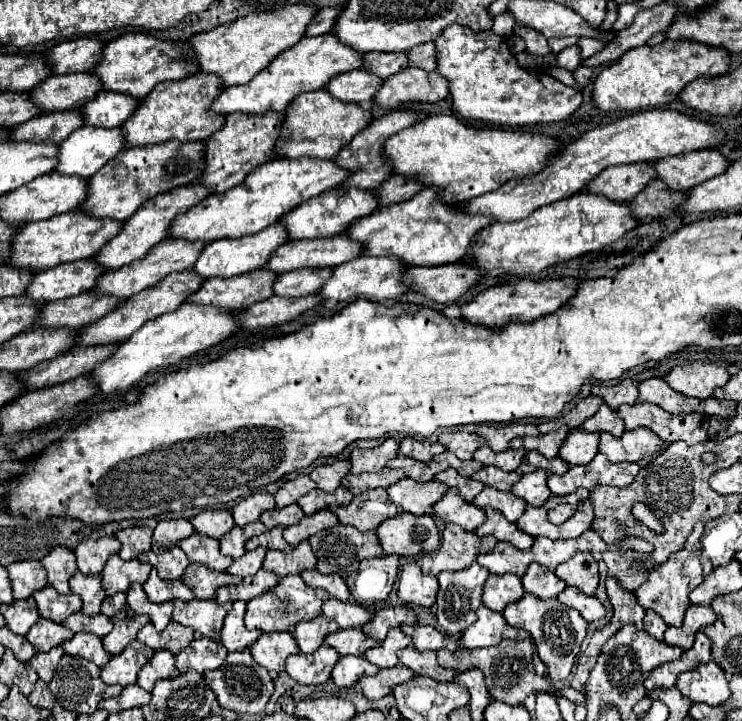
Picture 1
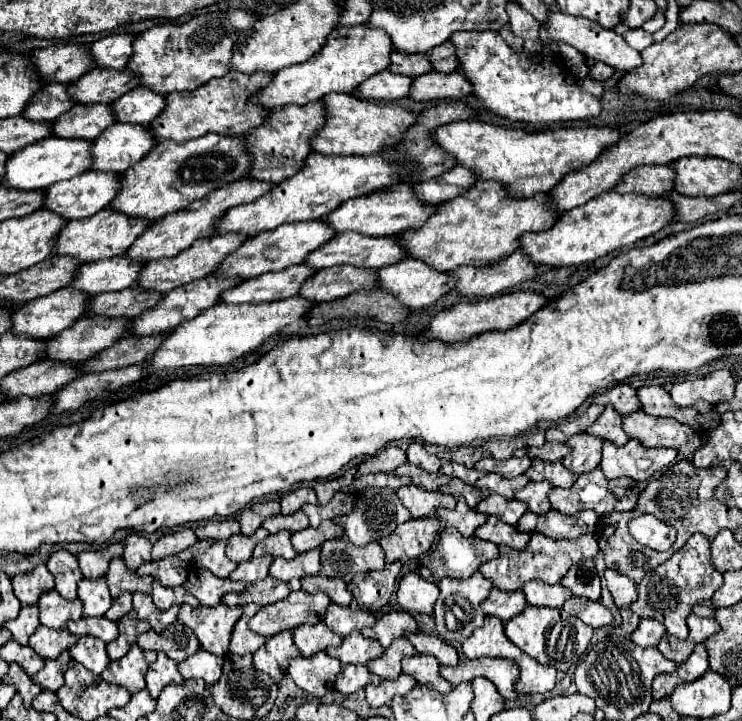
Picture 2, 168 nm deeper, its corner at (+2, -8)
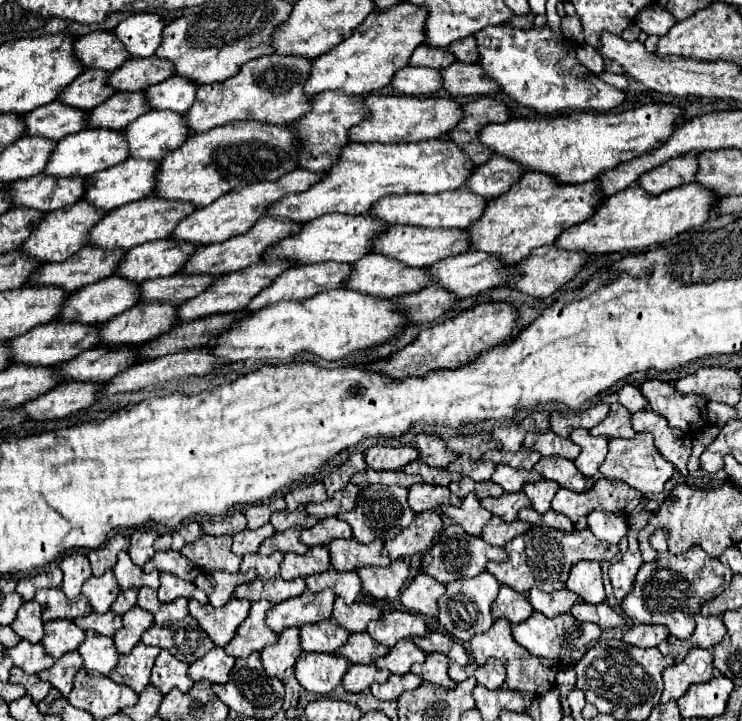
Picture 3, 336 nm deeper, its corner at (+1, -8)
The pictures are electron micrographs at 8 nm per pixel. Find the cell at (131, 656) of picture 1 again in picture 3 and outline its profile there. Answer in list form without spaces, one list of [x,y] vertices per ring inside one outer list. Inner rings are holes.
[[[138,642],[130,654],[120,656],[120,662],[112,670],[110,678],[118,684],[130,686],[136,694],[140,694],[150,684],[150,672],[158,652],[160,650],[156,646],[146,646]]]

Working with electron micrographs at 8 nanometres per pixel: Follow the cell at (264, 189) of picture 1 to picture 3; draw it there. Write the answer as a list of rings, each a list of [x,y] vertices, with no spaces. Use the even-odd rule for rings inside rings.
[[[424,140],[416,144],[358,144],[352,142],[342,150],[340,162],[328,170],[328,180],[314,184],[308,192],[286,196],[274,204],[266,214],[284,216],[296,222],[310,222],[322,214],[342,212],[364,216],[368,210],[386,196],[400,194],[438,194],[456,190],[472,176],[474,166],[468,154],[460,152],[452,140]]]

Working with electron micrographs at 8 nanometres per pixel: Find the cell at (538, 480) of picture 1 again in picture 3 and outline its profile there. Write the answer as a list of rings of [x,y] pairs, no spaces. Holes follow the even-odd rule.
[[[540,480],[540,482],[534,482],[534,484],[526,484],[524,492],[530,496],[532,508],[536,508],[540,514],[544,514],[544,512],[550,510],[550,502],[552,502],[558,488],[560,486],[552,480]]]

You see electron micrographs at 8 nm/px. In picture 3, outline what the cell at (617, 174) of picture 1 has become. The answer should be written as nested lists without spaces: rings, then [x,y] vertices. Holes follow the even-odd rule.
[[[688,152],[682,156],[670,158],[658,168],[646,172],[644,176],[640,176],[638,184],[650,194],[662,194],[666,190],[694,182],[696,172],[698,172],[698,152]]]

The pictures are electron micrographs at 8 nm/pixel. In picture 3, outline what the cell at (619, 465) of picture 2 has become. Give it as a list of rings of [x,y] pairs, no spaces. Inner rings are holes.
[[[640,432],[630,440],[624,438],[610,438],[606,460],[598,468],[604,478],[618,478],[624,480],[628,486],[640,490],[644,496],[660,494],[664,490],[664,482],[668,482],[674,474],[672,466],[656,452],[654,448],[654,436],[648,432]]]

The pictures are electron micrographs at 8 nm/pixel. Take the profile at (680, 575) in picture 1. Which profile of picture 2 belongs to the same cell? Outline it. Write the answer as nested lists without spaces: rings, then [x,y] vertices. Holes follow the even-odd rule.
[[[697,532],[665,564],[661,564],[655,570],[649,570],[645,574],[645,578],[637,586],[639,598],[631,608],[641,618],[651,618],[651,620],[661,622],[671,636],[685,638],[689,634],[685,620],[691,614],[691,606],[697,600],[711,598],[713,592],[721,586],[721,580],[723,580],[721,574],[715,572],[715,568],[711,568],[711,562],[709,562],[709,540],[707,540],[707,536]]]

